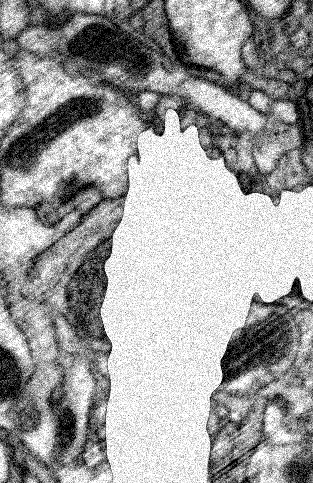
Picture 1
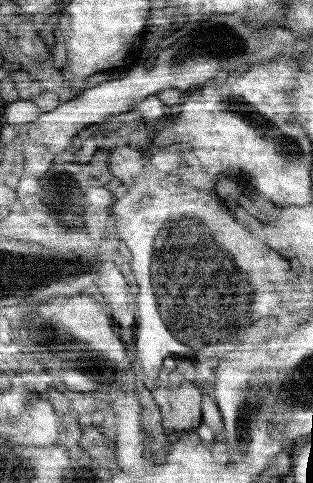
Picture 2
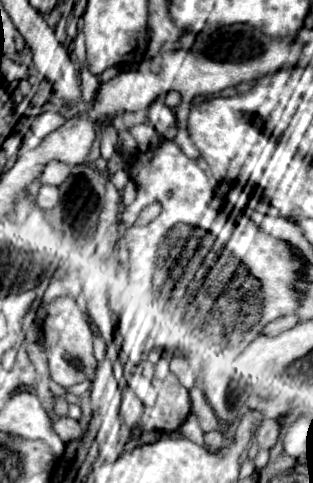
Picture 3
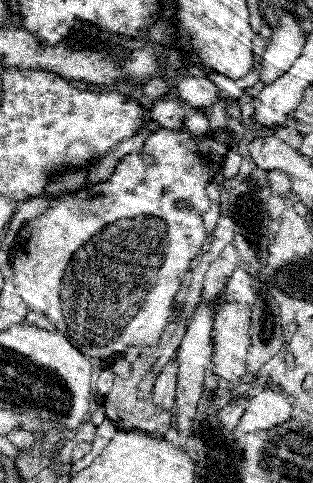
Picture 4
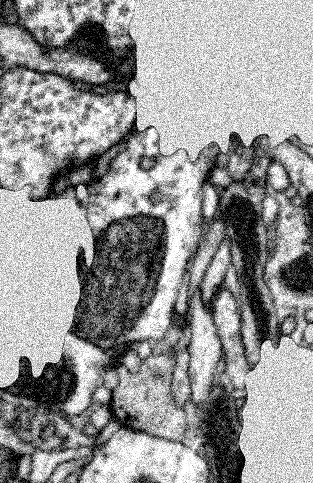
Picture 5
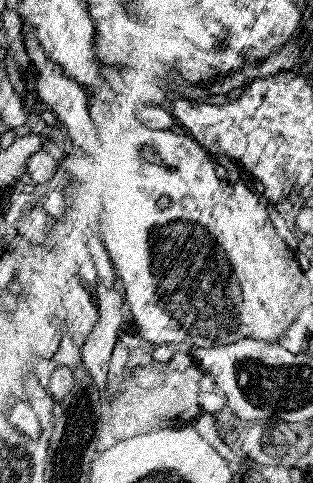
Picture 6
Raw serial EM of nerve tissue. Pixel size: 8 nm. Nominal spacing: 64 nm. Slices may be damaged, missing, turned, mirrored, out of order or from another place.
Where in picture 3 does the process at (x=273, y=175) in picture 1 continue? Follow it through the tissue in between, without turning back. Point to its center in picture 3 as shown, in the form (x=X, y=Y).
(x=47, y=198)

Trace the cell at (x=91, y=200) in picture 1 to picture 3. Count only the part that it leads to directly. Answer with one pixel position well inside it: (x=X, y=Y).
(x=236, y=196)

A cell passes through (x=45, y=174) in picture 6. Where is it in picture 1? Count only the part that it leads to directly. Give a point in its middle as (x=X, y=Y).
(x=271, y=147)

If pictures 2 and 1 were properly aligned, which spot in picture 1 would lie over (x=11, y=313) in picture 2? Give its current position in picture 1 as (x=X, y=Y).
(x=296, y=315)

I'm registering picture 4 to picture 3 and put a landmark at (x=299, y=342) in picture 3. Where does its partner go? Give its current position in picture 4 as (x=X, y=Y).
(x=29, y=345)

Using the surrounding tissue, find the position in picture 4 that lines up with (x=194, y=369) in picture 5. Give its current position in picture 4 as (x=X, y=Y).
(x=188, y=357)

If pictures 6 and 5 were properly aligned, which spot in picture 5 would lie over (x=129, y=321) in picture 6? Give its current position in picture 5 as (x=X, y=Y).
(x=174, y=306)

